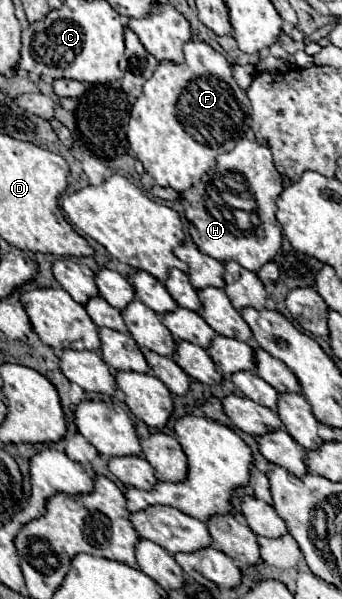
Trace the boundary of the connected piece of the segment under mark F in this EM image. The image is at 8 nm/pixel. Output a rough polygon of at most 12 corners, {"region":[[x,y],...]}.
{"region":[[189,40],[159,62],[127,140],[155,184],[191,188],[245,134],[231,64]]}

